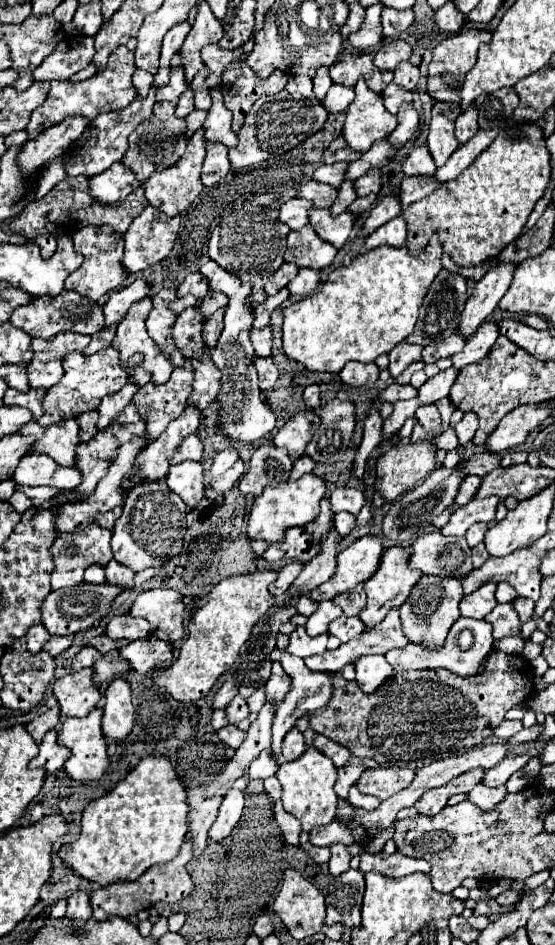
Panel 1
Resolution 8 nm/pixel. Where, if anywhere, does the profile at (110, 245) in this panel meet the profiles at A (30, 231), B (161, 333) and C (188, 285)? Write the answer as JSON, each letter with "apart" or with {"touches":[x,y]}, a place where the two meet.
{"A":{"touches":[99,225]},"B":"apart","C":"apart"}

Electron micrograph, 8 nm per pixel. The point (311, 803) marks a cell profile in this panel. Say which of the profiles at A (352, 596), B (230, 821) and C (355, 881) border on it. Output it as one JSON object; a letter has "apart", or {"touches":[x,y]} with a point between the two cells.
{"A":"apart","B":"apart","C":"apart"}

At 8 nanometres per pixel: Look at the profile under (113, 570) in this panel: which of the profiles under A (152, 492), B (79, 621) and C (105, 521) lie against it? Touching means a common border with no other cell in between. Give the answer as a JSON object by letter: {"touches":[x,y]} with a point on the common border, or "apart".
{"A":{"touches":[124,565]},"B":{"touches":[115,585]},"C":"apart"}

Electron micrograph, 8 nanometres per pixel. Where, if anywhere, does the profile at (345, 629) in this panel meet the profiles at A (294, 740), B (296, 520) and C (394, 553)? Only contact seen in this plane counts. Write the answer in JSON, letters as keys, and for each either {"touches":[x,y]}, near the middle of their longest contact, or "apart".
{"A":"apart","B":"apart","C":{"touches":[362,622]}}

